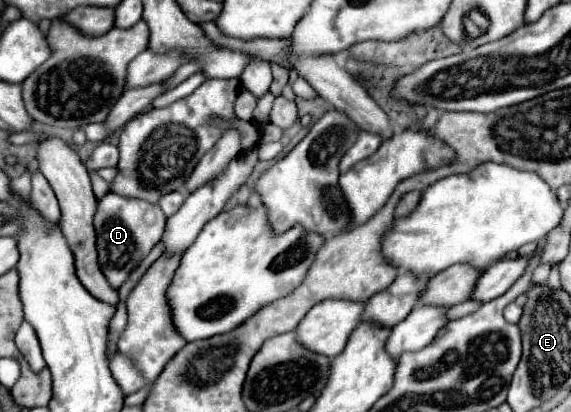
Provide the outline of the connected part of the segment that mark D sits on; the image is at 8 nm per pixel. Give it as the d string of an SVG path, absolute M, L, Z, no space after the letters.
M108 192L108 196L98 200L98 212L94 216L98 262L114 290L118 290L126 282L126 276L130 276L130 272L150 254L162 236L164 224L166 216L162 214L160 206L150 206L150 202L142 202L138 198L122 198L114 192Z

